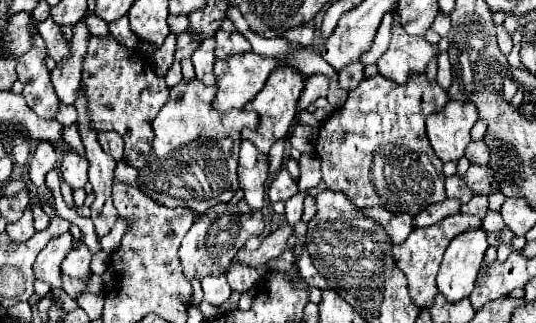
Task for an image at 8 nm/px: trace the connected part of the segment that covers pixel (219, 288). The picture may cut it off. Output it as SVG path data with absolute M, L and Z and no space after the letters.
M219 275L219 277L207 277L201 281L203 285L203 293L205 293L205 301L219 307L221 303L225 303L231 295L231 287L225 279L225 275Z

